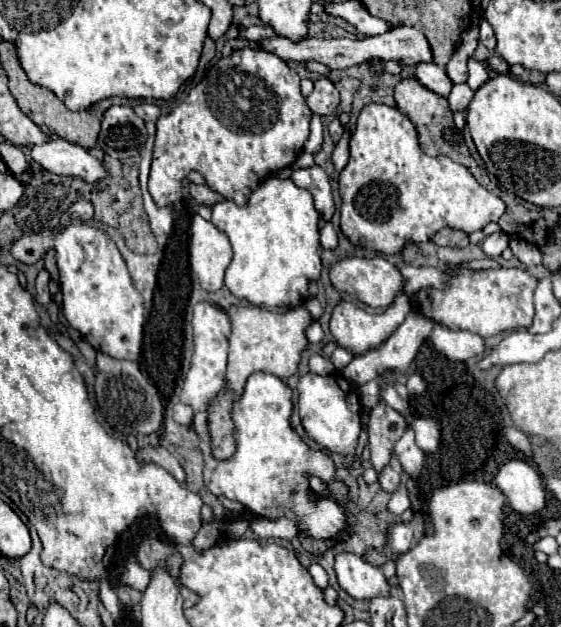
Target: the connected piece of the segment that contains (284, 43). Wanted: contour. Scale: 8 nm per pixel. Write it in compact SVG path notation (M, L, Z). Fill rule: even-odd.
M392 28L386 34L380 36L372 36L372 38L362 38L362 40L350 40L350 38L334 38L334 40L318 40L318 38L310 38L310 40L302 40L298 44L294 44L292 40L286 40L282 36L272 36L272 38L264 38L258 40L258 46L262 50L274 52L276 56L280 56L282 60L318 60L322 64L326 64L330 70L342 70L348 66L360 66L364 62L370 62L374 58L378 60L402 60L404 64L414 64L414 62L432 62L430 56L430 44L426 44L426 36L418 30L418 28Z

